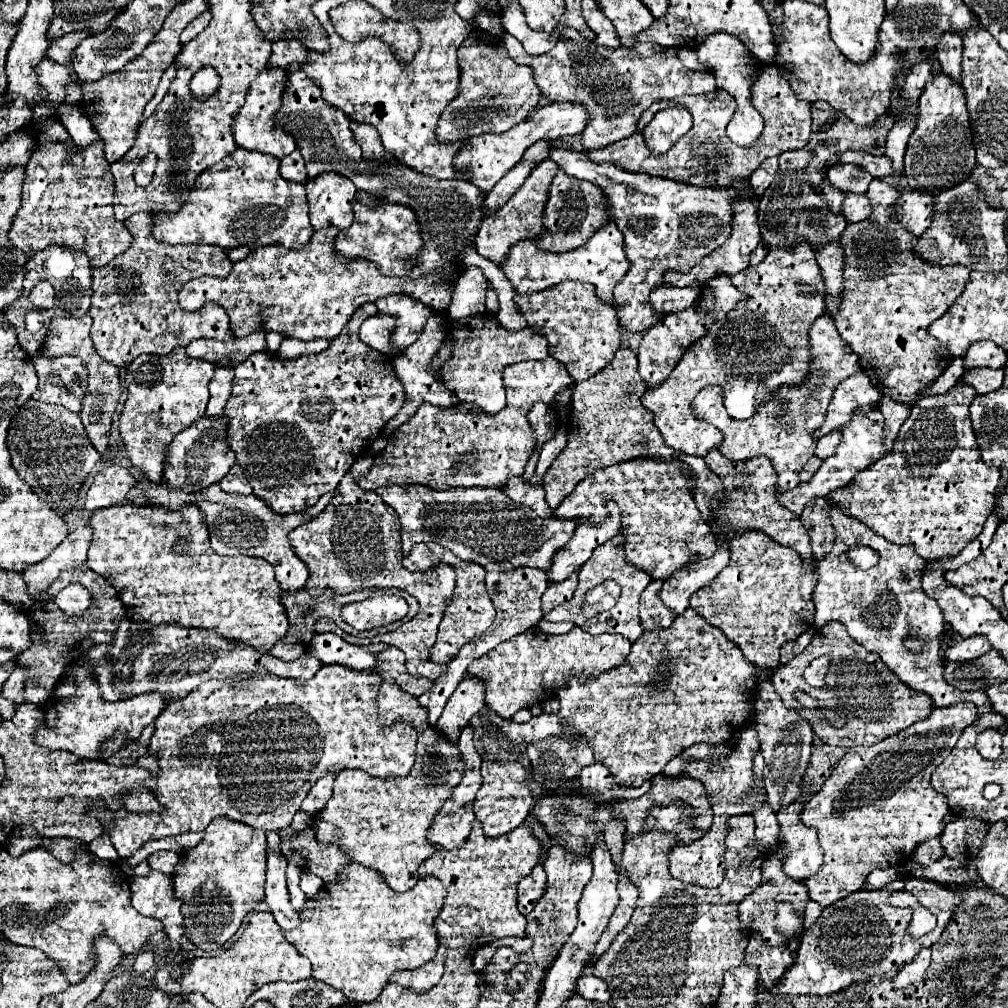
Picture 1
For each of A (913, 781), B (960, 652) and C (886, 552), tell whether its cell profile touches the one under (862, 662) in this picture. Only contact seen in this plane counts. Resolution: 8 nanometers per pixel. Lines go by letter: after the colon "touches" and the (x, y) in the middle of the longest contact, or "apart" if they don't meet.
A: touches (872, 744)
B: apart
C: touches (879, 658)

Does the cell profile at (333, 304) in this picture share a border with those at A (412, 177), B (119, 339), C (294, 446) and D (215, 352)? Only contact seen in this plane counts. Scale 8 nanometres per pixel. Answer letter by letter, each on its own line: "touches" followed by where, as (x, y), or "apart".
A: touches (428, 276)
B: touches (208, 303)
C: touches (351, 317)
D: touches (251, 332)

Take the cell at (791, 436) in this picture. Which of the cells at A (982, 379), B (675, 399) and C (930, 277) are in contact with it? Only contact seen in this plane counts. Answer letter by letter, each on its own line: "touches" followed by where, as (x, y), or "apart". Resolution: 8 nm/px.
A: apart
B: touches (773, 391)
C: touches (838, 332)

